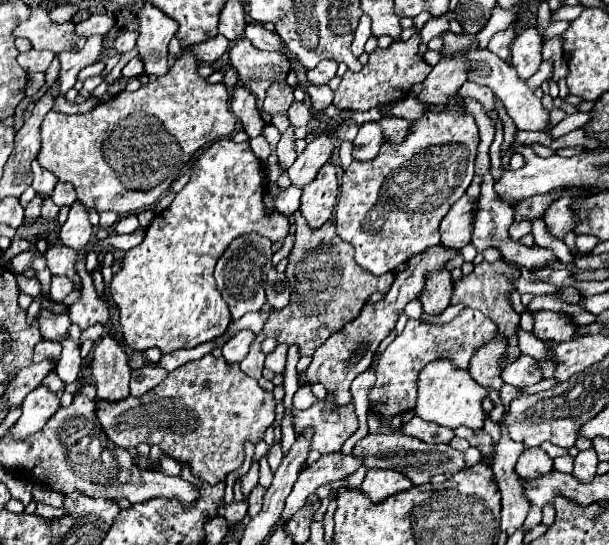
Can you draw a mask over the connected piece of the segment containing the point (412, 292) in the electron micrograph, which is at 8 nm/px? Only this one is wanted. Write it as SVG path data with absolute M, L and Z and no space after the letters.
M437 244L437 246L431 246L427 250L423 250L421 254L415 254L409 258L407 262L407 268L403 272L397 272L397 278L391 286L391 290L385 294L383 300L375 302L375 304L365 304L361 314L349 322L347 326L343 326L339 332L331 334L331 338L327 338L327 342L323 346L319 346L313 354L313 360L309 364L309 368L305 370L305 374L299 376L299 382L309 382L309 384L315 384L315 382L321 382L329 396L333 396L333 400L339 404L339 406L349 406L353 404L353 396L349 392L349 386L353 382L353 378L359 374L359 372L365 372L371 362L373 362L373 354L377 350L377 346L381 344L383 338L389 336L389 332L395 328L395 322L399 320L403 308L407 302L411 302L413 298L419 298L419 294L423 292L423 286L425 286L425 280L427 280L427 274L431 272L439 272L447 266L449 260L453 260L455 256L461 256L461 250L455 250L455 248L447 248L443 244Z

